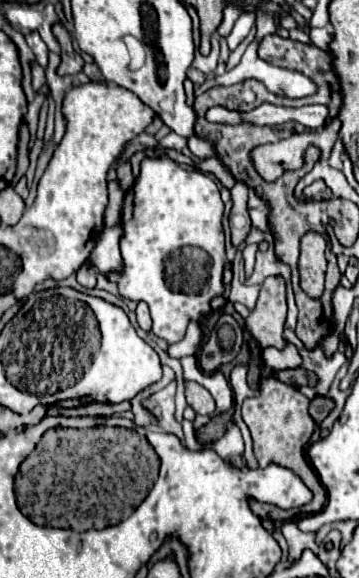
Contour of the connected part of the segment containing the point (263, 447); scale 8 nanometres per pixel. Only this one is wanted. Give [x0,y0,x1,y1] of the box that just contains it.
[241,375,319,491]

